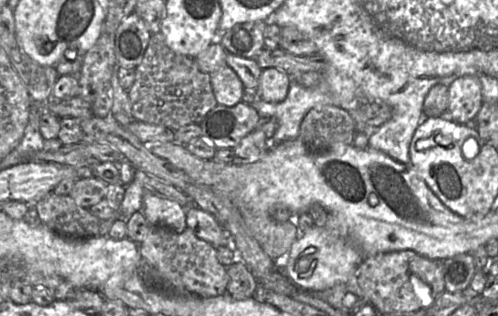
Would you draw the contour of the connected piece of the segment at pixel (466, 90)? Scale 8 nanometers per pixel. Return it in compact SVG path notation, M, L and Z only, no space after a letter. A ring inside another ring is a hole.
M462 76L448 86L448 113L453 121L460 124L475 121L482 104L482 88L478 78Z

